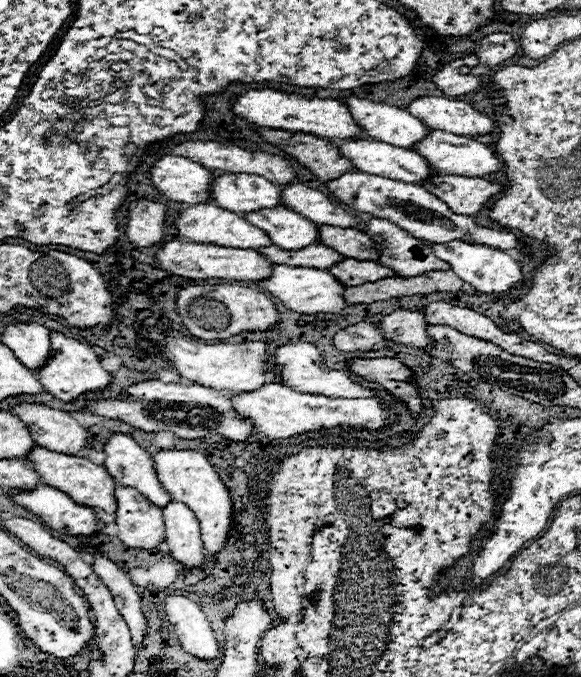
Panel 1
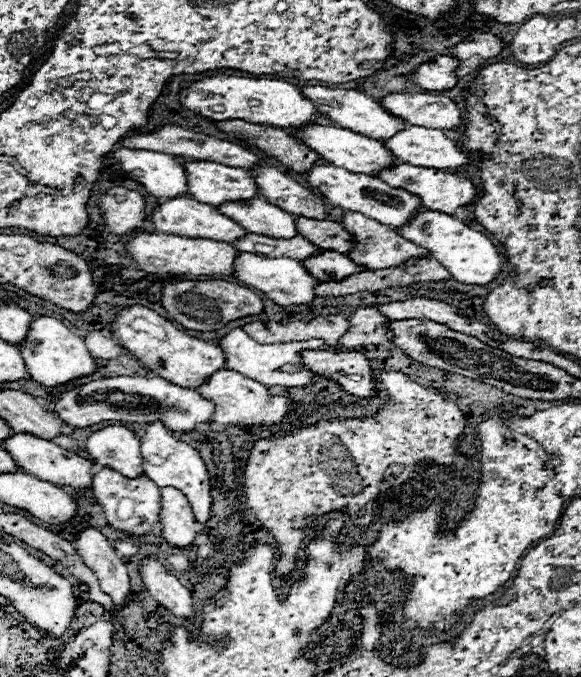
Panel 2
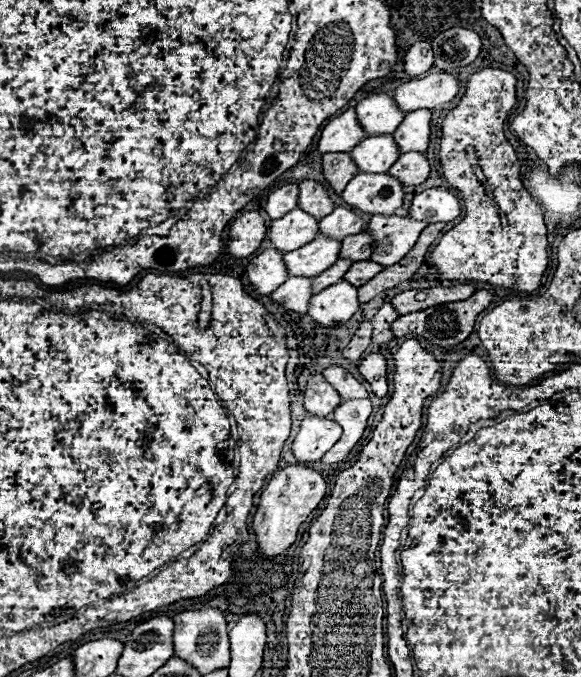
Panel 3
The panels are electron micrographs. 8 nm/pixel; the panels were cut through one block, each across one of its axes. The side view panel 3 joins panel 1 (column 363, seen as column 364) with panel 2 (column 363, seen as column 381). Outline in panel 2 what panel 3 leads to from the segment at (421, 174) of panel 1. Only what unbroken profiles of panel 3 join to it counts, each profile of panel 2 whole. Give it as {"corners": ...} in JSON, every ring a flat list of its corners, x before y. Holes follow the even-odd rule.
{"corners":[[308,124,304,128,294,128,290,132,294,132,294,136,298,136,300,140,304,140,304,144,314,148,320,154,320,158,326,158,330,164,338,164,340,168,350,168,350,172,374,174,400,164,380,140,368,138,358,132,350,132,346,128,338,128,330,124]]}

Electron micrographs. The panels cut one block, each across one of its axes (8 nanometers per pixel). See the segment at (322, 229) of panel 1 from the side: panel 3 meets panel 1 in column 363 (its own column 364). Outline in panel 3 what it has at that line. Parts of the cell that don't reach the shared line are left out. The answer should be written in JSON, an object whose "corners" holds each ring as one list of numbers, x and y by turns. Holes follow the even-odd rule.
{"corners":[[368,232,362,234,354,234,354,236,346,236,342,240,342,252,340,258,348,258,352,262,360,262,360,260,368,260,372,256,372,248,374,248,376,238]]}

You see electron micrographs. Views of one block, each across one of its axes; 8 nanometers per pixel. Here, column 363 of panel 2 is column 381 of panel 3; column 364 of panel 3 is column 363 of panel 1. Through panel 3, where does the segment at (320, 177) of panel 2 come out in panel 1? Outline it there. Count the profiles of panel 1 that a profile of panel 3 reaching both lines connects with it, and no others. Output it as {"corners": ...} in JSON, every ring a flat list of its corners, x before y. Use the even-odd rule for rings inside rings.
{"corners":[[346,172,336,180,328,180,326,188,342,204,348,204,358,212,368,212,372,216,390,220,398,224,402,230,410,232,412,236,418,236,420,240,430,240,434,244,442,240,478,240,478,244,490,244,496,248,516,248,528,252,524,242,518,240,514,234,482,228,480,224,474,222,472,216,460,216,450,212,450,208,442,200,438,200,418,184,406,184,364,172]]}

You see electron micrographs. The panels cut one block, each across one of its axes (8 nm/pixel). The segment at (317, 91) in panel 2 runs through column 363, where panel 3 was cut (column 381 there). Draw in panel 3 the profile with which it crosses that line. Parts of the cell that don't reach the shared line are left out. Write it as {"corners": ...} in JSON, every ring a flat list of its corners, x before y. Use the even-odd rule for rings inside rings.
{"corners":[[372,94,356,104,358,122,368,136,376,134,392,134,400,120,404,120,406,112,402,112,390,94]]}

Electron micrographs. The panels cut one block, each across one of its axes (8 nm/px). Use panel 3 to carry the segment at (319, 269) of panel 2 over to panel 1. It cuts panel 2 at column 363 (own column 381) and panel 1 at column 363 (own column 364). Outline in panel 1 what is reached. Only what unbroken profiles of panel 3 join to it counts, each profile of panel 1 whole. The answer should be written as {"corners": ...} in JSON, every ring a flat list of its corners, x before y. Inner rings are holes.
{"corners":[[350,258,336,262,334,266,330,266,328,272,344,286,364,284,366,280,380,280,382,276,394,274,394,272,390,272,390,268,382,268,380,264,376,264,372,260,350,260]]}

